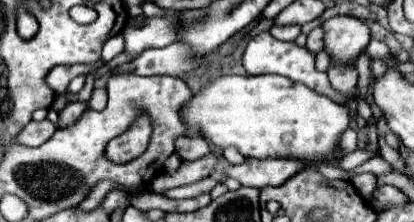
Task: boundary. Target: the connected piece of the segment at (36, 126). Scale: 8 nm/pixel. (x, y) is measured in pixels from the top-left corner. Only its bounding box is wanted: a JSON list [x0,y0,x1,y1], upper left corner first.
[16,119,56,147]

